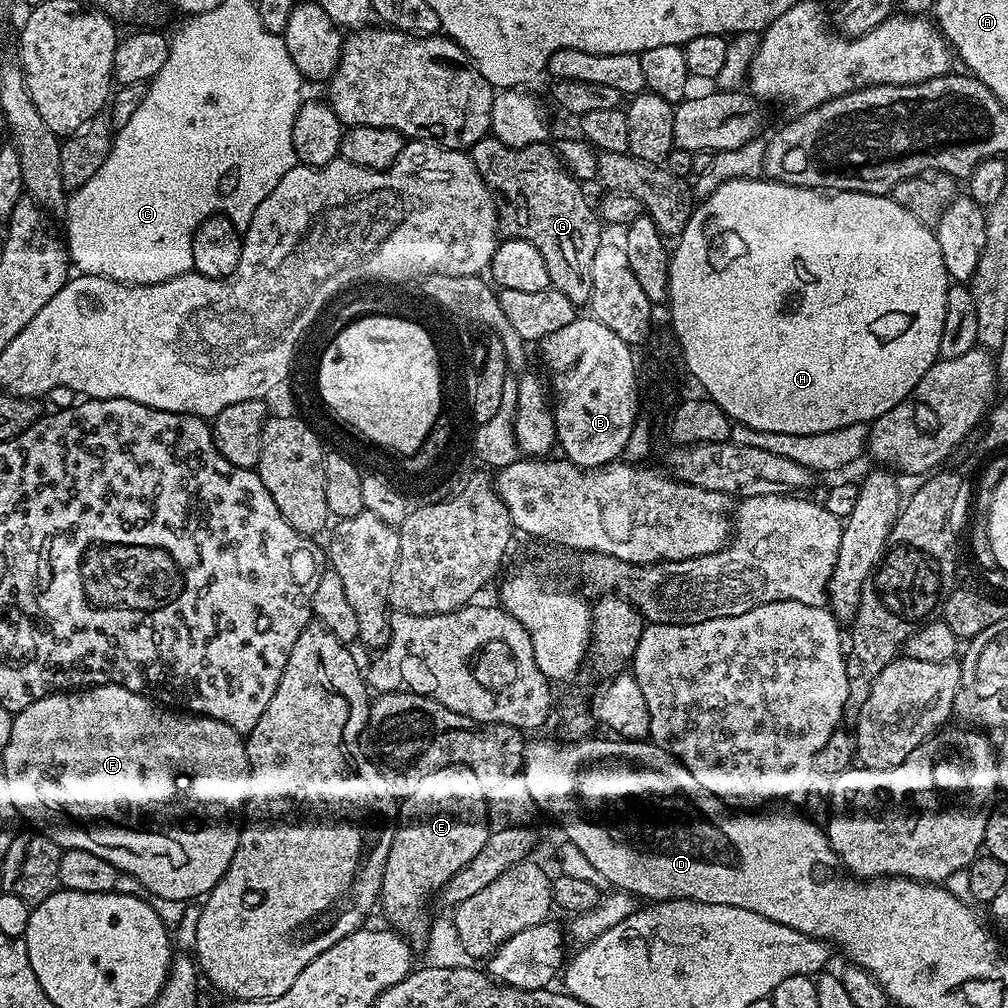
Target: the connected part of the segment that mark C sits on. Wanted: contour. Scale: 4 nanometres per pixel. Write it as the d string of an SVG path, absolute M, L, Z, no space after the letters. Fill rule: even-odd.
M225 2L206 14L191 17L184 24L186 25L176 33L171 33L166 66L162 66L162 70L158 70L158 74L147 85L141 105L138 106L130 122L115 133L110 154L106 162L102 162L102 170L98 170L98 174L94 174L94 178L90 178L86 186L75 189L67 197L66 247L74 257L75 263L76 260L80 263L79 271L83 275L108 276L111 280L123 284L157 284L193 271L192 243L194 234L200 229L203 220L219 214L225 216L237 230L247 228L248 223L252 221L252 212L258 210L260 203L266 199L268 189L282 182L280 168L290 171L294 167L292 120L298 114L302 103L302 95L300 96L302 77L286 50L284 37L270 34L266 26L262 26L262 18L258 18L258 10L252 2L249 4Z

